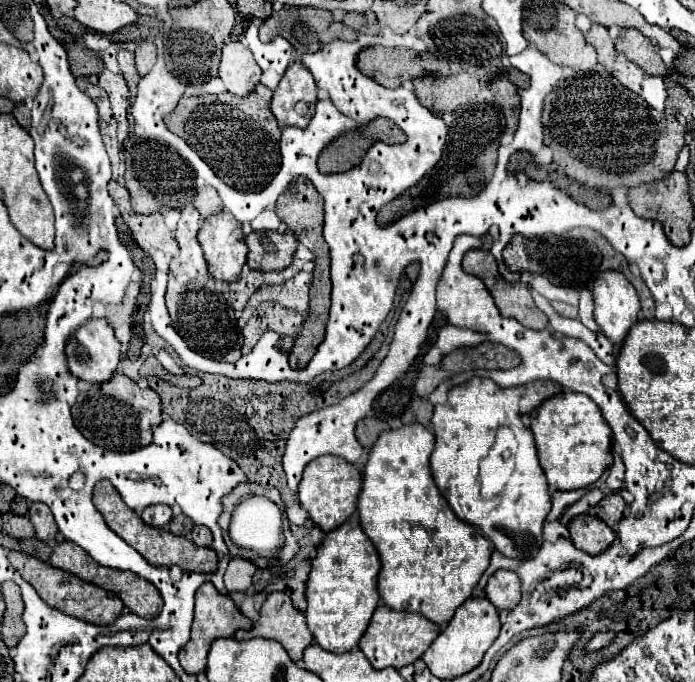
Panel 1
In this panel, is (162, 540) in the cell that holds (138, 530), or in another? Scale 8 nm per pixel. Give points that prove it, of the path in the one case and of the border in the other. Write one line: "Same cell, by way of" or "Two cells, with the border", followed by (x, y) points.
Same cell, by way of (151, 533)

